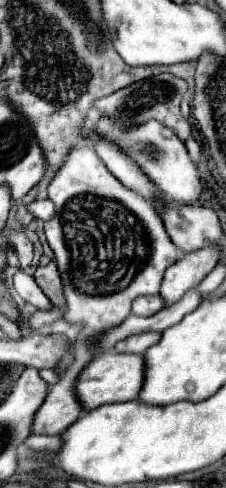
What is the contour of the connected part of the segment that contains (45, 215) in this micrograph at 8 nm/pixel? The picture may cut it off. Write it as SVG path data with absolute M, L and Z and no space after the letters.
M35 200L27 206L27 210L29 210L31 216L35 216L39 220L45 220L45 222L49 218L53 218L53 214L55 214L55 206L53 206L51 200Z

